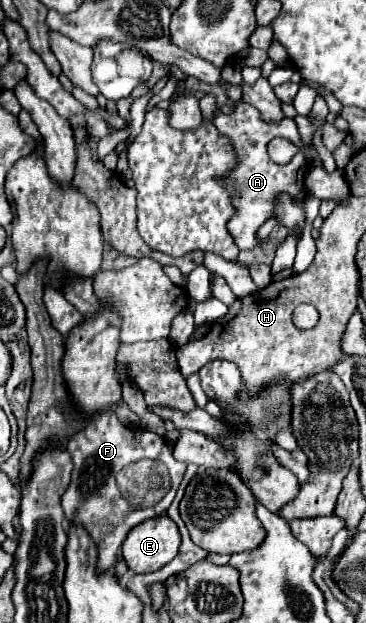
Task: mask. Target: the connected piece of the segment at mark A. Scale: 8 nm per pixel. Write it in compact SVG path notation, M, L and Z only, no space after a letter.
M241 101L235 105L233 113L219 113L215 117L215 125L217 129L221 129L223 135L227 135L231 139L231 143L235 145L237 157L241 157L239 167L231 171L231 177L227 179L227 183L235 183L237 187L233 187L235 191L235 205L237 205L237 213L235 217L229 221L229 231L235 237L235 243L239 249L255 249L261 239L257 239L257 229L273 217L273 205L275 199L281 193L289 193L297 201L302 200L306 195L305 189L305 171L307 171L307 159L305 153L299 151L293 161L285 164L273 163L267 155L267 141L275 139L275 137L285 137L289 139L293 145L297 145L299 149L303 147L299 133L297 133L297 125L293 119L281 119L279 123L271 123L271 121L263 121L261 115L257 113L257 109L253 109L253 105Z

